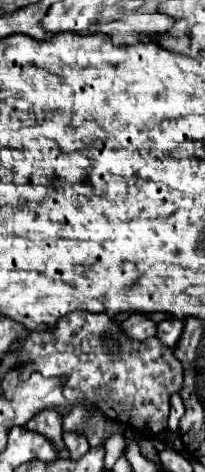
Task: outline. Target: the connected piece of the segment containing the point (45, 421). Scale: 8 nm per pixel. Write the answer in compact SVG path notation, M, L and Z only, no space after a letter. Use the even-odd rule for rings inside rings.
M51 409L51 411L41 411L39 415L35 415L27 425L25 425L29 431L35 431L35 433L41 433L45 435L51 445L55 447L57 453L61 453L65 449L62 439L62 416L59 411Z

